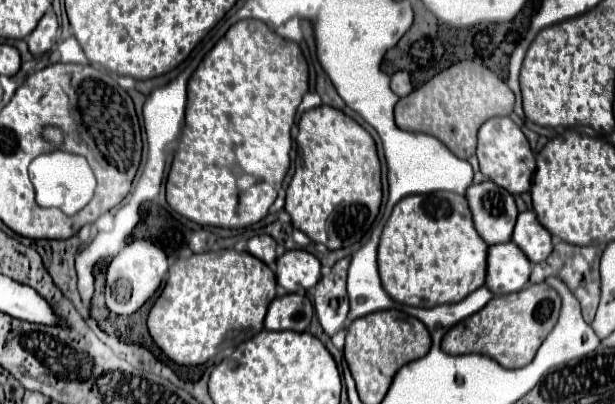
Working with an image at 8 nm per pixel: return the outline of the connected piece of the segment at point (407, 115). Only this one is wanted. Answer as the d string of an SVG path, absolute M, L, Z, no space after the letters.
M458 61L440 71L422 87L396 103L394 119L404 131L428 133L440 139L458 159L468 159L476 149L476 133L480 125L492 117L510 115L514 109L514 93L488 67L474 61Z

